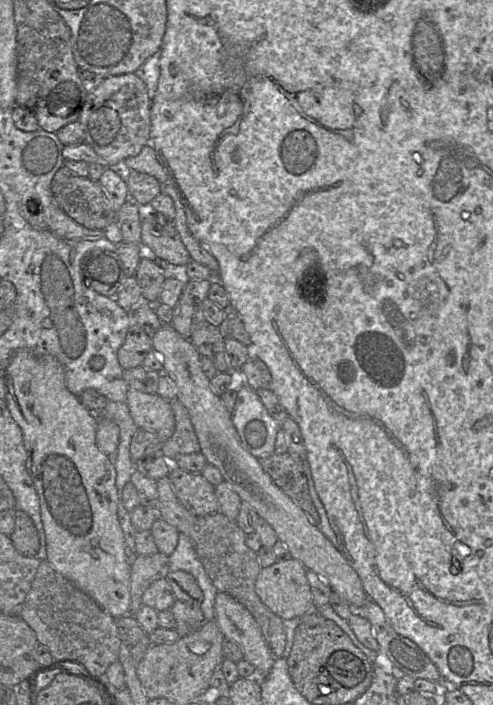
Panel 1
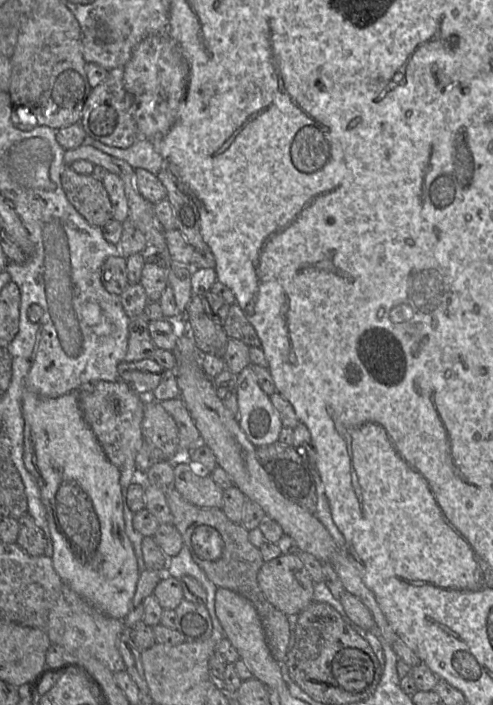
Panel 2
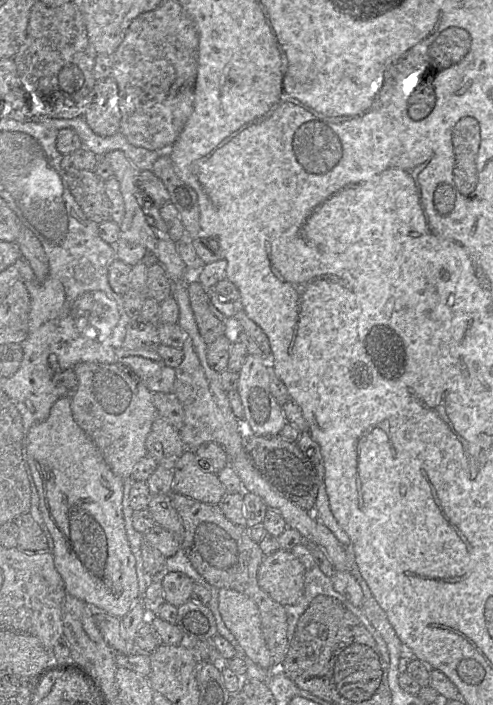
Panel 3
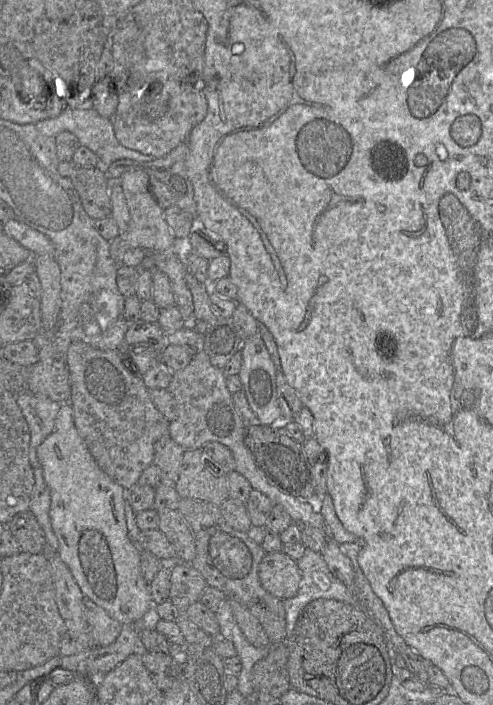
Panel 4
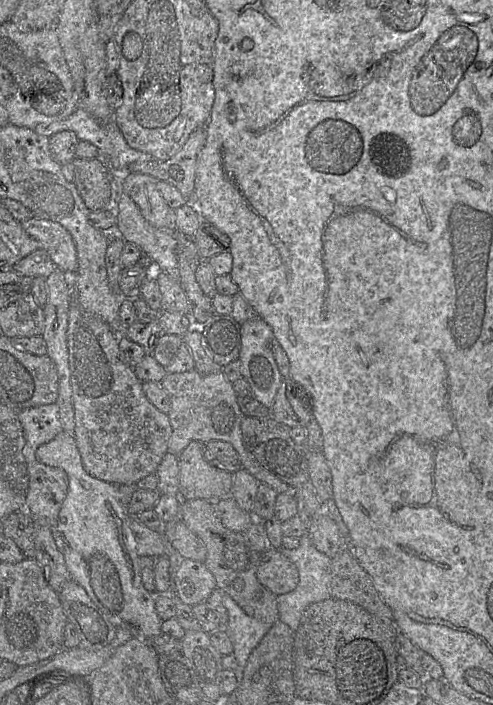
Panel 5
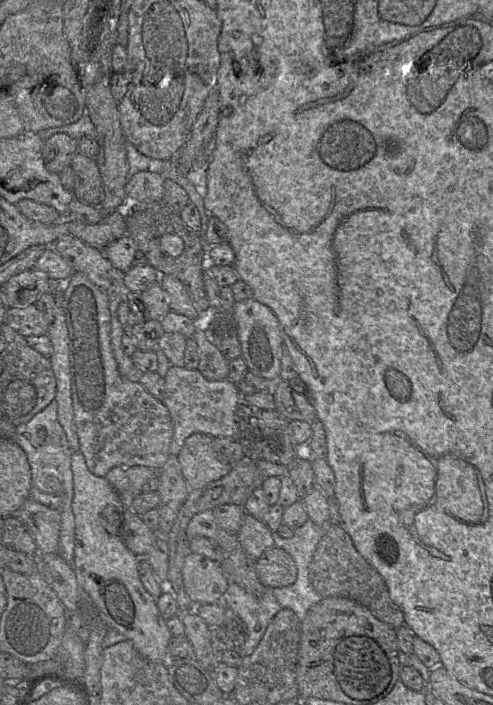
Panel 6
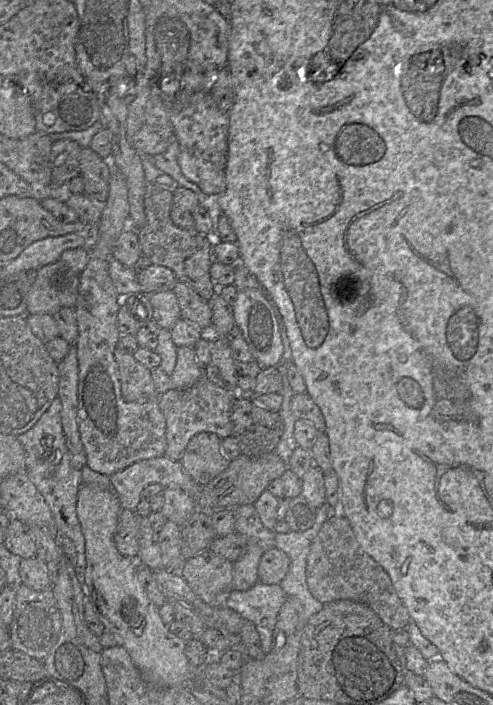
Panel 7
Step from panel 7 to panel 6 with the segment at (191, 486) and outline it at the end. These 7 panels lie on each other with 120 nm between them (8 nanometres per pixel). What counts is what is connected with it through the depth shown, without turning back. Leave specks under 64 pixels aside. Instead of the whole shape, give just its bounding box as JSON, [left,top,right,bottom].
[105,466,160,508]

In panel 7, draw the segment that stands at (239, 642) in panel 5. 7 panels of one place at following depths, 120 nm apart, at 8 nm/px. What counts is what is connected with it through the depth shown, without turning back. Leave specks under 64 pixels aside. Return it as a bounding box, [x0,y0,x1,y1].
[225,582,286,654]

